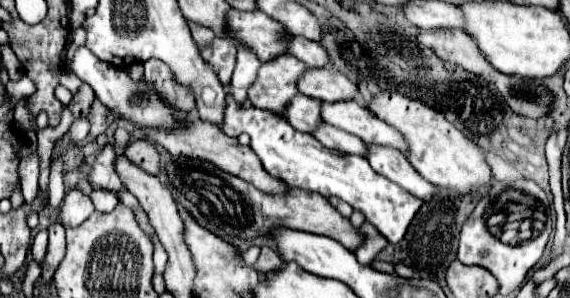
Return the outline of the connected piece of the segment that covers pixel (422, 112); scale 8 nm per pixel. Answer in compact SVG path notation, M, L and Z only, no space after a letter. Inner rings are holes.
M380 92L368 104L368 108L386 124L394 126L406 138L410 146L410 164L432 184L454 190L458 194L472 194L492 180L492 168L480 148L466 138L458 128L454 128L440 112L430 106L406 98L398 92Z

